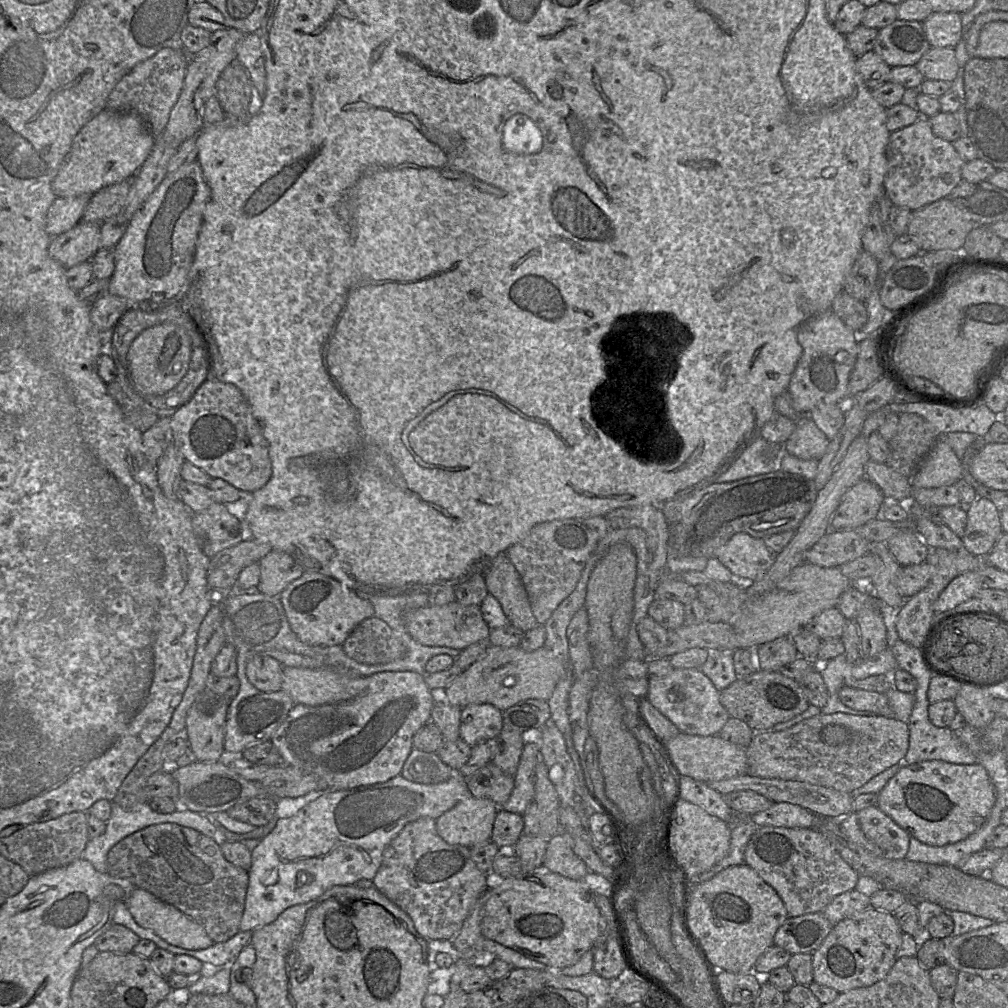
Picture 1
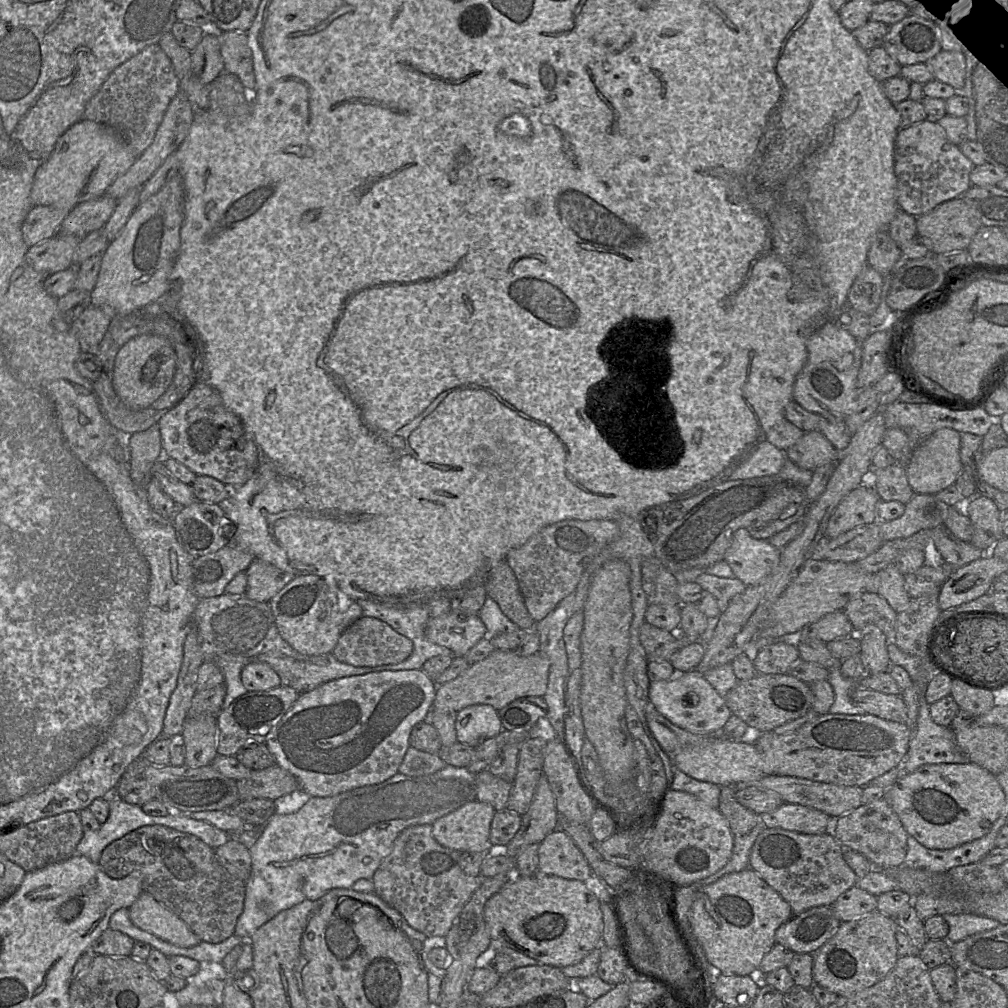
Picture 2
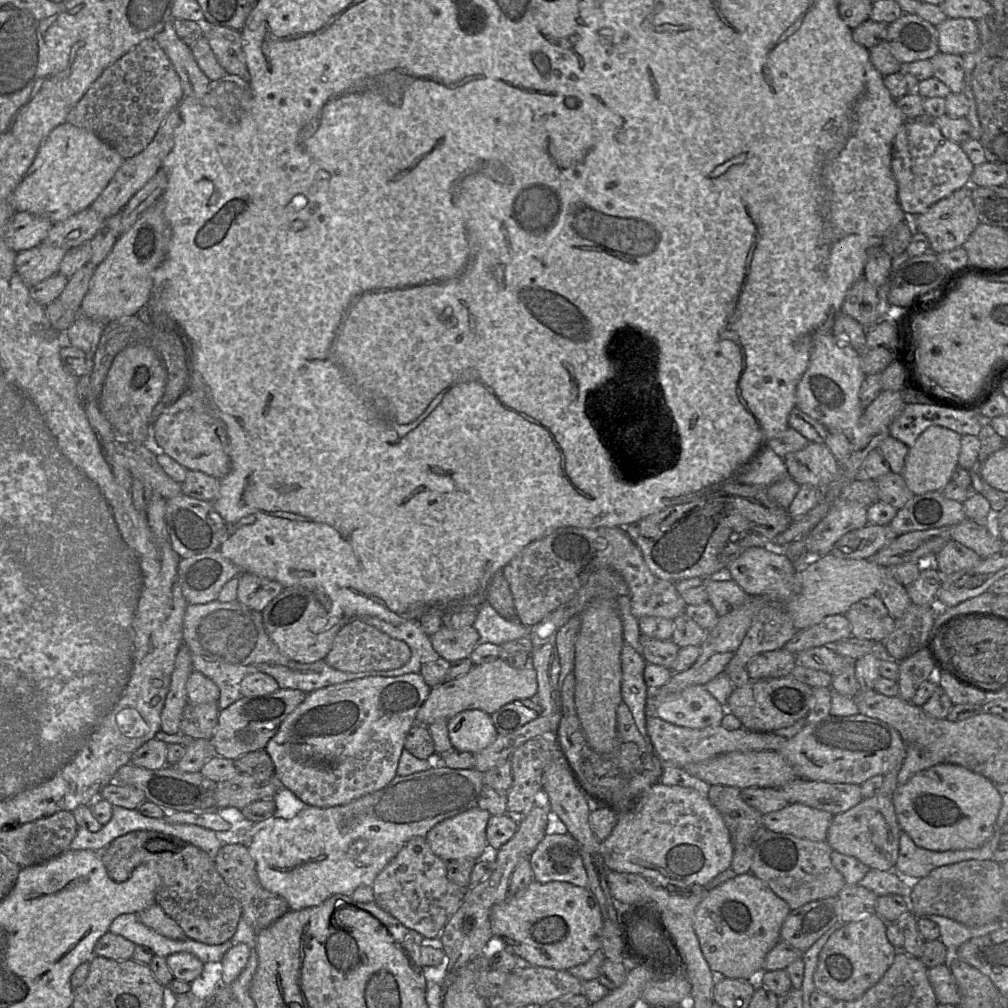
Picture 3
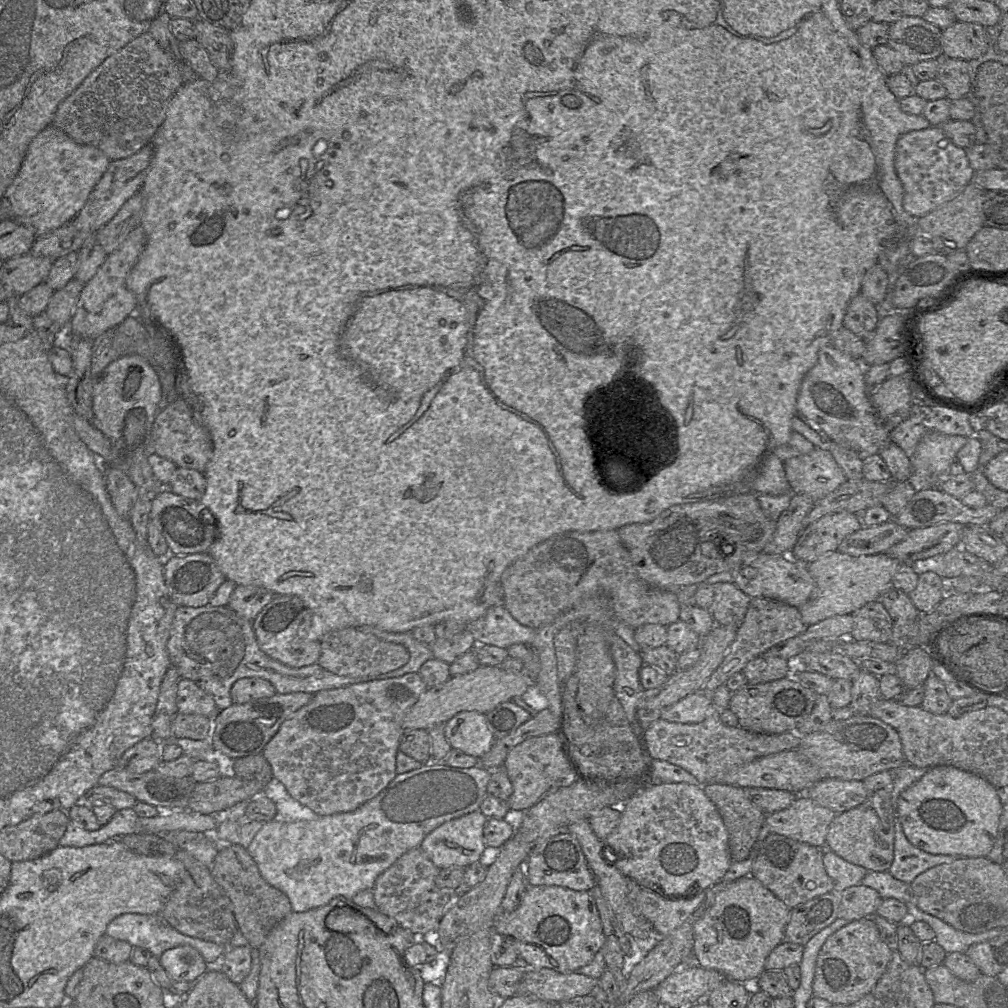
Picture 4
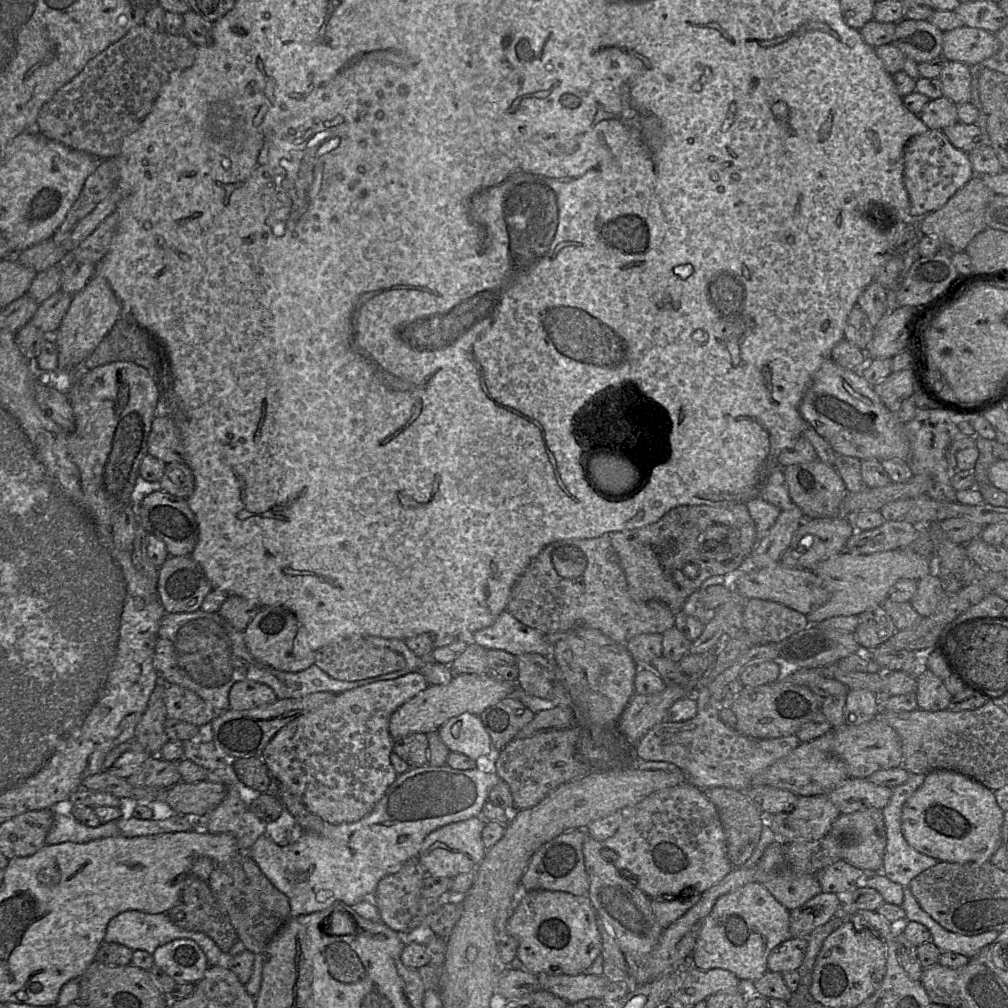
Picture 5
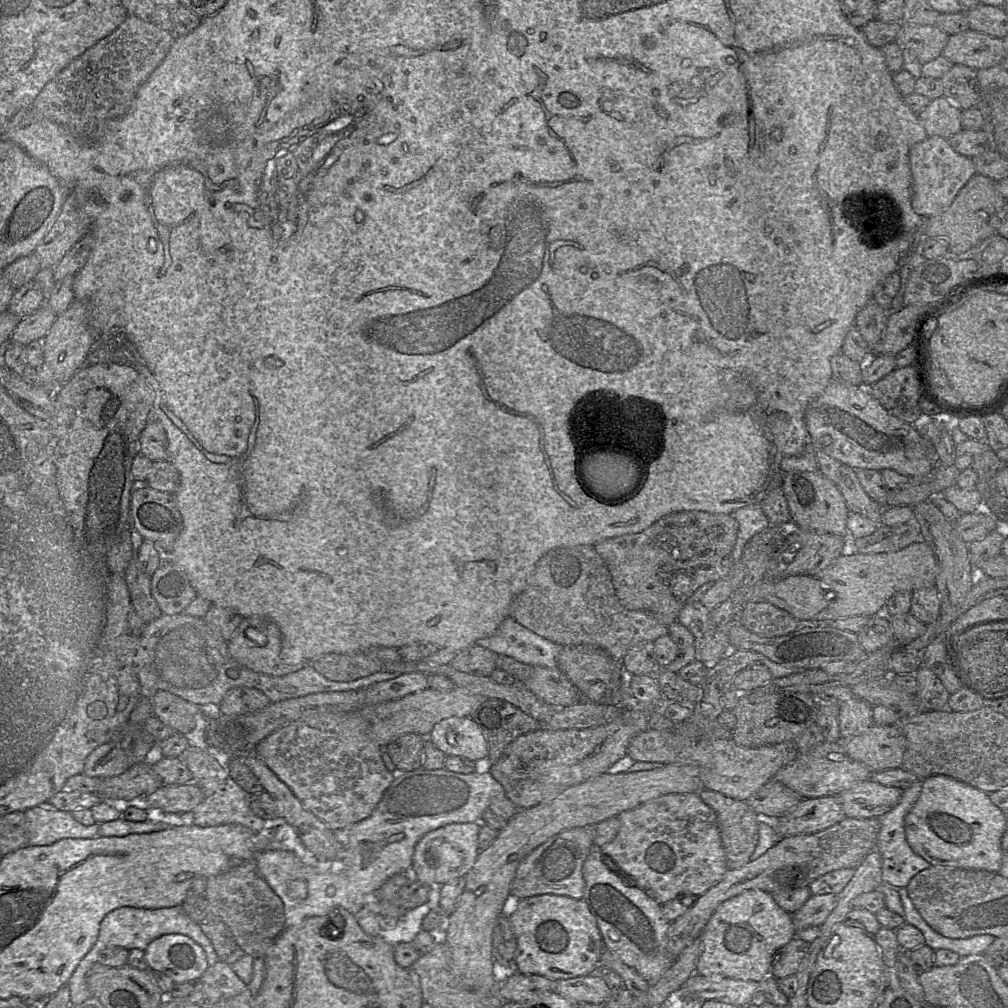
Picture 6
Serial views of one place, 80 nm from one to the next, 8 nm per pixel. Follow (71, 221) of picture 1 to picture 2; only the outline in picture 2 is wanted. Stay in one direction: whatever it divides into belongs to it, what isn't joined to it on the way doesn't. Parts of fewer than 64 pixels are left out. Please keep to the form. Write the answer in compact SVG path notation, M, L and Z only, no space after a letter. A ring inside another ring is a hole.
M34 206L22 225L23 239L28 247L59 234L60 226L70 211L51 206Z

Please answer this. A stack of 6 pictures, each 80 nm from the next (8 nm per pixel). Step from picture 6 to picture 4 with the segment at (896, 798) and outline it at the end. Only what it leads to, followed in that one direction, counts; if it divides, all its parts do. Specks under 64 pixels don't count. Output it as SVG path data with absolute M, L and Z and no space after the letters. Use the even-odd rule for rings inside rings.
M820 779L798 796L808 797L838 814L862 804L872 793L861 780Z

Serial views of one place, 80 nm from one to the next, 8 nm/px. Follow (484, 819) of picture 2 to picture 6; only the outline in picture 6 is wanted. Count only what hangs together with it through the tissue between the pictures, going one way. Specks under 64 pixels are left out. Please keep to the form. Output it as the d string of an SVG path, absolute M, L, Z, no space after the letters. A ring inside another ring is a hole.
M481 822L451 823L426 833L415 846L411 867L414 880L440 887L466 876L480 853L478 834L481 824Z

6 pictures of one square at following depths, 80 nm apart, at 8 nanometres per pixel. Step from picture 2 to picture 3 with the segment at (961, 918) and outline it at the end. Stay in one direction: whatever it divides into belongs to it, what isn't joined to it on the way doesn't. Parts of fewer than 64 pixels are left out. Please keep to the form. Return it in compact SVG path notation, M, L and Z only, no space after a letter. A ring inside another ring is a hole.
M929 915L925 917L939 926L939 940L946 946L952 956L966 941L995 932L1002 928L1004 924L1003 921L995 921L981 927L972 928L943 916Z

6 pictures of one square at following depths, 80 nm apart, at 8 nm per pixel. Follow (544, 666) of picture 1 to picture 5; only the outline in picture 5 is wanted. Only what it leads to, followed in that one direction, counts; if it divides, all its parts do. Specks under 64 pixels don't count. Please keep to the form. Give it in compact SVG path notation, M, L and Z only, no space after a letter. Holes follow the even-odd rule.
M491 672L483 674L459 674L447 684L429 685L425 690L401 705L389 721L391 737L399 739L412 733L427 734L437 729L452 717L463 713L480 715L486 708L509 697L516 688L515 681L502 680Z

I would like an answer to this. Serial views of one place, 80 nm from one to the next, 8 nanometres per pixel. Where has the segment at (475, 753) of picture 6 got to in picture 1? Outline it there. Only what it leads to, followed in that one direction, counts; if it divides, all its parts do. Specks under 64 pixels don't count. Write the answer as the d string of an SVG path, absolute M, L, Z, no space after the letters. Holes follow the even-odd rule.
M469 704L462 708L459 737L468 745L492 742L503 727L502 712L492 704Z

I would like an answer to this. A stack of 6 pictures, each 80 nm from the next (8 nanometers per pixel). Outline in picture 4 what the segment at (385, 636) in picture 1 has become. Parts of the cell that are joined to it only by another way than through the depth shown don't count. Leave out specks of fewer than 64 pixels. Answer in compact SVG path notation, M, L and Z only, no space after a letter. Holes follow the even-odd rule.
M347 627L331 633L324 639L317 664L339 676L359 677L391 672L404 666L409 657L408 650L401 644L380 640L373 634L363 632L360 627Z

